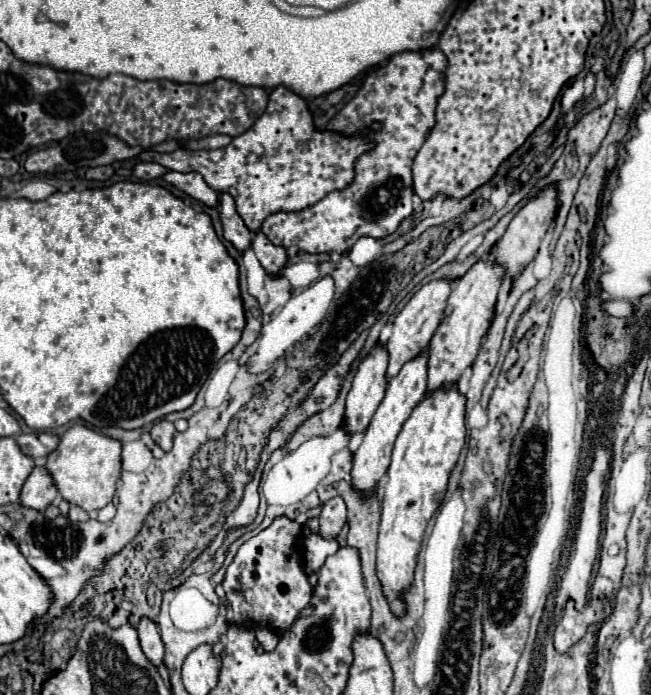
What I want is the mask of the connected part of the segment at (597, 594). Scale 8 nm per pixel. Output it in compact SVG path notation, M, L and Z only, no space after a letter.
M596 576L594 584L592 584L592 590L590 590L590 596L592 596L592 598L610 598L612 592L614 592L614 584L612 584L612 580Z

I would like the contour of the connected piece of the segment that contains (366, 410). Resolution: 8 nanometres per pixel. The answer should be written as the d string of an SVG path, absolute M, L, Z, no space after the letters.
M374 346L374 350L360 362L356 378L352 380L352 388L346 398L346 412L342 428L348 434L364 432L384 398L386 392L386 366L388 352L382 346Z

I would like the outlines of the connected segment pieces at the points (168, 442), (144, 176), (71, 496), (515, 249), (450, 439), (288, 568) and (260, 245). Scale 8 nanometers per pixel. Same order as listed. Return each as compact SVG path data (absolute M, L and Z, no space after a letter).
M158 420L158 422L154 422L154 426L152 426L152 430L150 430L150 436L152 436L152 440L164 450L164 452L168 452L170 448L172 448L172 436L174 436L174 424L172 422L168 422L168 420Z
M142 162L134 168L134 176L148 182L148 180L154 180L154 178L160 178L166 174L166 168L162 168L160 164L152 164L152 162Z
M74 424L60 438L58 448L48 456L44 468L50 472L60 496L70 504L84 508L86 512L96 512L112 502L116 492L116 480L120 478L120 450L122 444L114 438L102 436L82 424Z
M544 190L544 194L538 192L538 196L534 200L530 200L510 222L506 234L502 236L502 240L498 242L498 250L494 254L494 262L500 264L504 268L506 278L516 280L520 276L520 272L528 266L528 262L532 262L532 258L538 252L538 246L542 242L542 238L548 232L548 226L552 222L556 214L556 198L552 198L552 190Z
M456 386L448 390L436 390L436 394L426 396L404 422L392 452L388 482L382 496L376 576L392 614L398 618L406 616L406 600L402 596L412 586L424 530L444 500L450 472L456 466L460 450L466 442L464 406L466 398L458 394Z
M276 518L268 530L262 530L246 544L240 546L234 562L226 570L224 592L230 600L232 622L250 624L276 624L274 632L288 630L298 618L300 610L308 606L312 586L302 568L302 548L298 544L300 526L288 518Z
M264 234L254 236L252 250L254 250L256 258L260 260L260 264L268 276L272 276L272 278L280 276L280 270L288 262L286 250L280 250L280 246L272 246L272 242L268 242L268 238L264 238Z

